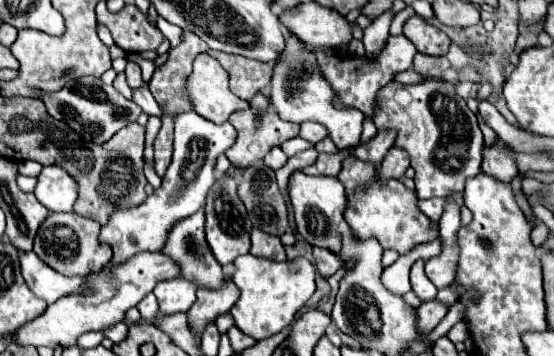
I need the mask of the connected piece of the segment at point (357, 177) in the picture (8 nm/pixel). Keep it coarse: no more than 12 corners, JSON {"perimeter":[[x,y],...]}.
{"perimeter":[[348,156],[344,220],[360,240],[410,252],[438,224],[400,180]]}

